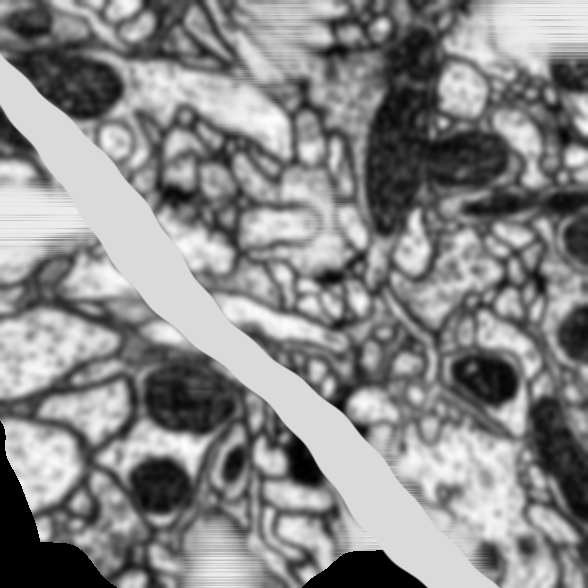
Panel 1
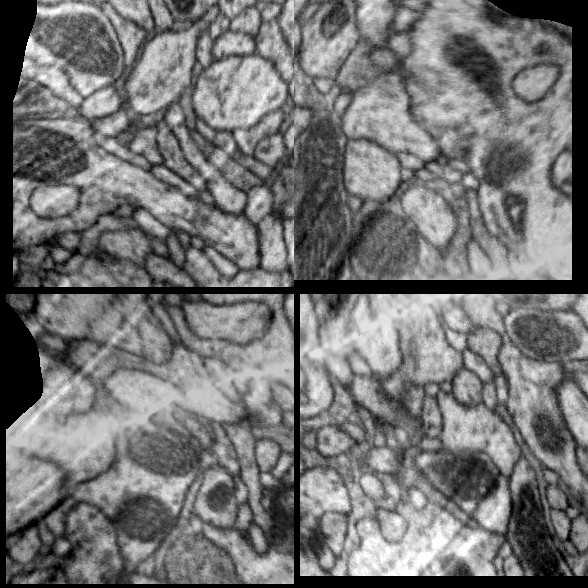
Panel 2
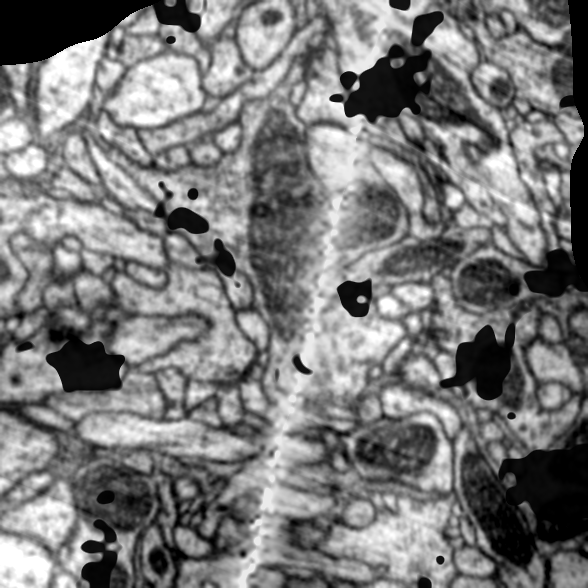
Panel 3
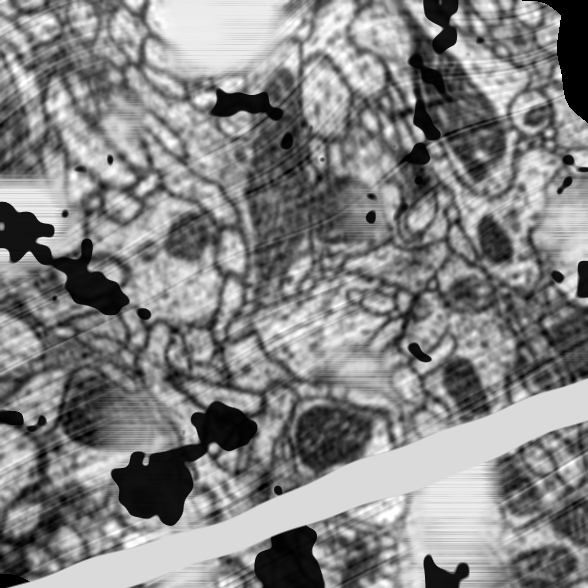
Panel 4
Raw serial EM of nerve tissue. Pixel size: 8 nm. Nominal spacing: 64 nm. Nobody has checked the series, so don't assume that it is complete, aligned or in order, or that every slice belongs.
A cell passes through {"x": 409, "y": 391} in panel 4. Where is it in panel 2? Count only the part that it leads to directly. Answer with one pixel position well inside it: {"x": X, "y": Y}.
{"x": 466, "y": 387}

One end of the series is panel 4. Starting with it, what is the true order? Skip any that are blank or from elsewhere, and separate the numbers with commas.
4, 3, 1, 2

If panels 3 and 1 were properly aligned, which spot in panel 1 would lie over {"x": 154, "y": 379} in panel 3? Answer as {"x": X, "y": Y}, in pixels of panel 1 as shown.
{"x": 263, "y": 270}

